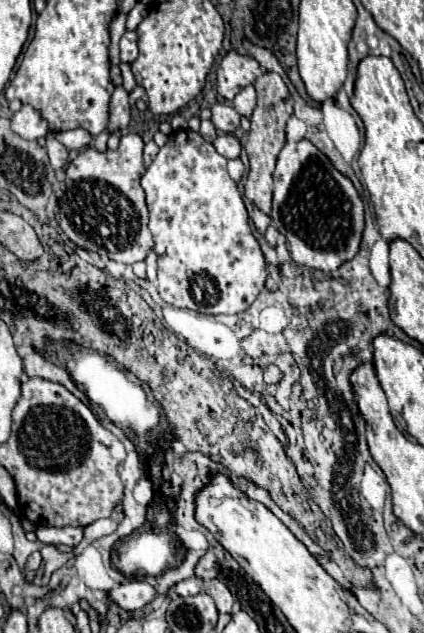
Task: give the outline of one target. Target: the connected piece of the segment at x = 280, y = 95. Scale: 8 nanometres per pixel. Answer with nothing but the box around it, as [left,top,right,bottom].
[244,73,294,213]

